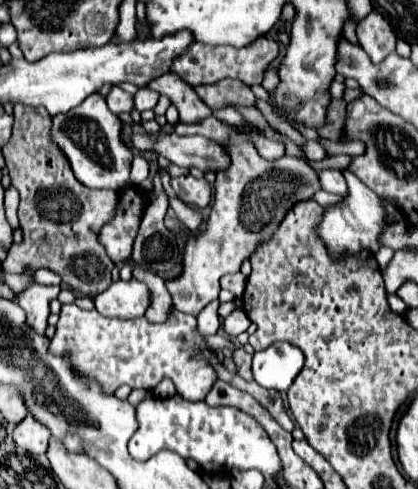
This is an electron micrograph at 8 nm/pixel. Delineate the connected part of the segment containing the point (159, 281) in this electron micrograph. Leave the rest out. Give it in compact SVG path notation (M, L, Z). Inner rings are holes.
M137 266L133 268L133 278L137 278L137 280L143 282L143 284L147 284L147 288L151 290L151 296L153 296L151 306L149 306L145 318L147 318L149 322L151 322L151 320L153 320L153 322L165 322L167 316L169 316L169 312L173 310L173 304L171 304L171 296L169 296L169 292L167 292L167 288L165 288L163 278L161 278L159 274L151 272L151 270L137 268Z

